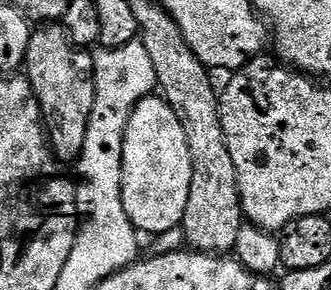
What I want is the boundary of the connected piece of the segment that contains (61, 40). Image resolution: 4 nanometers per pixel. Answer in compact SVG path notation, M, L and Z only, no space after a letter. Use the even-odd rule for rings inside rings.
M47 23L36 28L29 39L29 51L25 62L25 76L35 92L37 103L41 107L43 126L47 128L47 140L56 162L78 162L81 151L85 147L85 131L89 123L89 115L93 111L95 98L95 58L88 50L79 49L69 39L62 24Z

